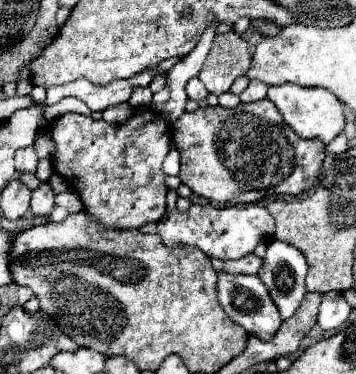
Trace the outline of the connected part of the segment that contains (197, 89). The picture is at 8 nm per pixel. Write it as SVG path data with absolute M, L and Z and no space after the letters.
M191 78L191 80L187 82L185 90L187 90L187 96L193 98L193 100L203 100L203 98L207 98L207 94L209 94L209 92L205 90L205 86L201 84L199 78Z

